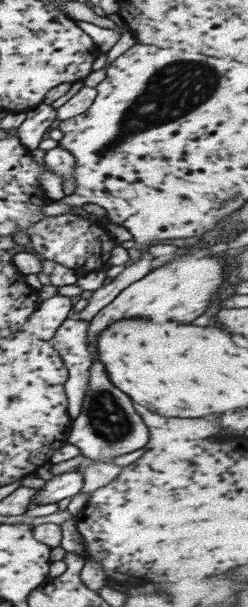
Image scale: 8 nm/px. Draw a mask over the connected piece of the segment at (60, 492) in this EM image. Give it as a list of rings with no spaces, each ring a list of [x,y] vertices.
[[[63,472],[45,482],[39,492],[35,491],[32,501],[36,504],[57,503],[65,497],[72,497],[81,491],[81,485],[86,482],[81,472]]]

